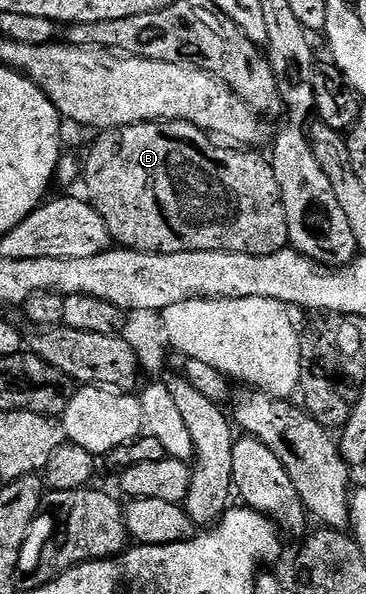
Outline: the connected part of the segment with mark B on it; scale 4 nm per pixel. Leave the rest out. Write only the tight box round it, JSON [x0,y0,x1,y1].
[81,121,289,255]

